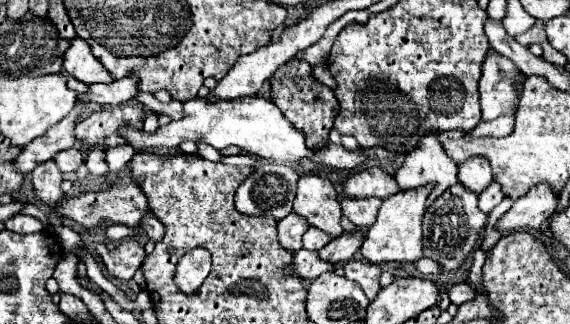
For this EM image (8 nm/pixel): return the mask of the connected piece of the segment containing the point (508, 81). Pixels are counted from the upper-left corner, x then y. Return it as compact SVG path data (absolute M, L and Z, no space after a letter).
M494 50L488 52L482 64L480 78L480 104L484 122L490 122L506 112L512 112L514 104L518 102L518 92L514 88L518 76L520 72L512 64L512 60L496 54Z

